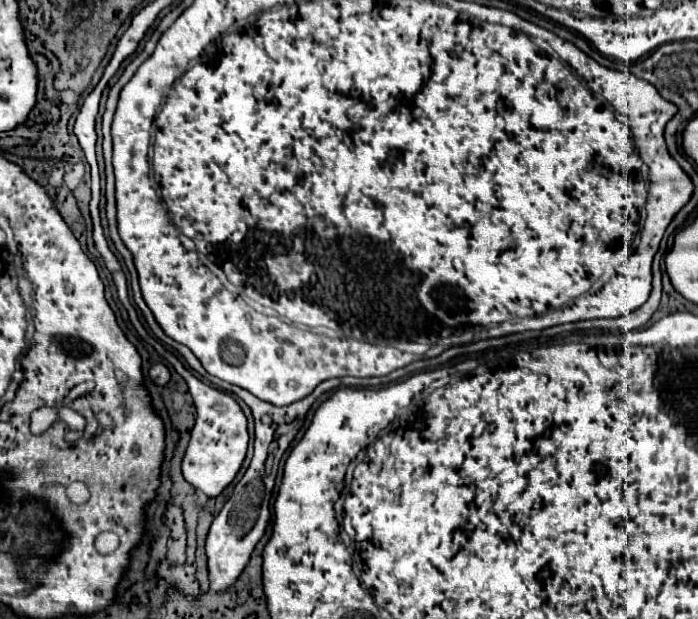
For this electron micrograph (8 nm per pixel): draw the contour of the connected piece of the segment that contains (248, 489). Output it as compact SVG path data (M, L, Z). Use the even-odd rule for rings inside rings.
M465 345L456 346L450 348L437 356L437 358L429 358L429 360L419 360L419 362L413 362L401 370L395 370L383 378L337 378L337 380L327 380L327 382L321 382L309 396L305 396L303 400L299 402L293 402L289 406L273 406L273 404L267 404L263 400L257 400L255 396L247 394L247 390L239 388L239 386L231 386L231 388L225 388L225 392L231 392L235 396L239 396L253 412L253 418L255 418L255 456L251 460L251 466L247 468L245 476L241 478L241 482L235 486L233 490L233 496L225 502L223 510L215 516L213 524L211 524L211 530L207 534L207 542L205 542L205 554L207 554L207 572L209 572L209 590L215 592L215 594L221 594L225 592L227 588L231 588L239 574L243 572L243 568L247 566L249 558L251 558L251 552L255 548L255 544L259 542L259 538L263 536L265 528L267 528L267 522L269 522L269 498L271 498L271 490L275 486L275 476L277 476L277 468L279 468L279 460L281 456L285 454L285 450L289 448L291 440L295 438L295 434L299 432L299 428L303 426L303 420L305 420L305 414L309 412L311 404L323 394L323 392L329 392L333 388L339 388L339 386L383 386L383 384L389 384L389 382L395 382L399 380L401 376L407 376L407 374L413 374L413 372L419 372L419 370L427 370L427 368L437 368L437 366L443 366L447 362L451 362L453 358L458 356L465 356L468 353L465 352Z

